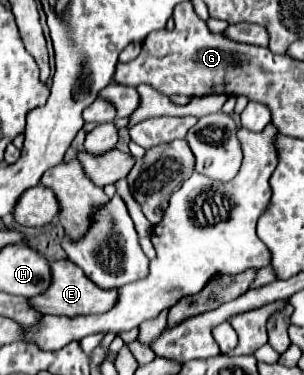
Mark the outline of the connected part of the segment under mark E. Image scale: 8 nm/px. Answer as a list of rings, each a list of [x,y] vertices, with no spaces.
[[[64,259],[64,261],[50,261],[50,287],[36,295],[30,297],[28,303],[34,311],[38,313],[54,313],[54,315],[96,315],[96,313],[104,313],[106,309],[110,309],[110,305],[114,305],[114,297],[116,291],[104,291],[98,289],[98,285],[94,285],[84,273],[82,269],[78,269],[78,265],[74,265],[72,261]]]

